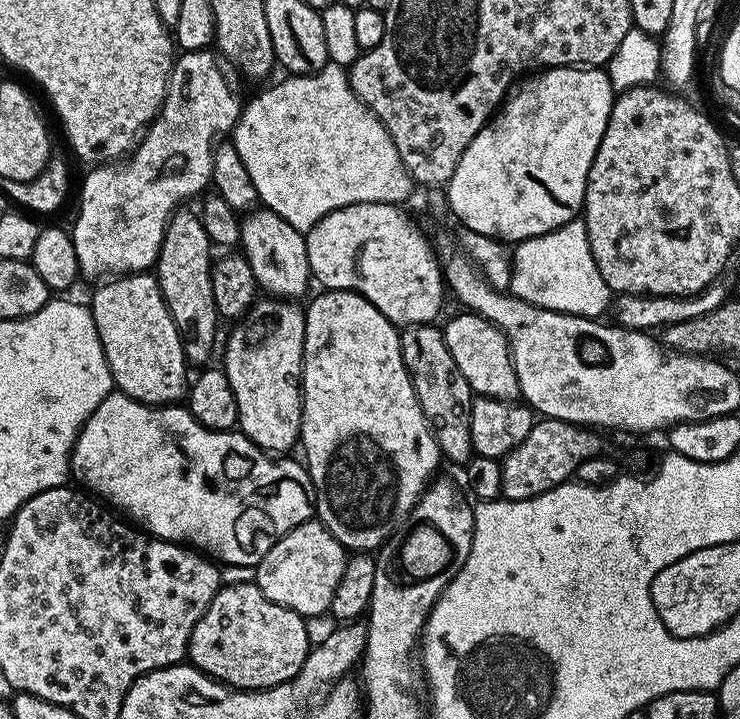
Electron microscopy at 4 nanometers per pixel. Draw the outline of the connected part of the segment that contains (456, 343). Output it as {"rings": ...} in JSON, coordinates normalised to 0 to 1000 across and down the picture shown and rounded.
{"rings":[[[627,431],[623,435],[623,439],[611,439],[597,451],[597,460],[603,481],[608,487],[608,498],[614,498],[624,526],[635,531],[643,551],[696,558],[700,551],[697,516],[692,508],[685,467],[669,451],[653,445],[642,434]]]}

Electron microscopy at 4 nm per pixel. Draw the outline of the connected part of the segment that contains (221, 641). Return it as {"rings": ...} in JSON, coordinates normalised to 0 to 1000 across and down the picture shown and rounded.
{"rings":[[[345,809],[304,812],[292,822],[284,843],[278,843],[278,854],[268,860],[257,882],[253,917],[261,929],[277,935],[280,940],[299,951],[307,951],[311,957],[323,957],[331,962],[355,962],[359,957],[396,946],[408,932],[419,905],[416,868],[418,864],[397,848],[376,843],[376,837],[365,837]]]}

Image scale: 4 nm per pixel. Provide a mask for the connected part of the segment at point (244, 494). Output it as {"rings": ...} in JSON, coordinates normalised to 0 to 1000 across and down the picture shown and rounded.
{"rings":[[[153,548],[138,558],[132,565],[132,570],[127,570],[127,576],[122,576],[119,586],[108,595],[108,605],[104,606],[103,618],[97,622],[95,656],[99,663],[108,662],[109,670],[115,673],[112,677],[120,686],[134,691],[136,697],[146,698],[146,694],[151,694],[158,701],[155,705],[174,725],[188,726],[193,739],[199,740],[201,745],[212,745],[216,751],[230,751],[241,757],[258,759],[265,765],[274,765],[303,784],[346,789],[354,782],[354,776],[359,776],[369,754],[377,751],[380,745],[384,745],[392,737],[397,737],[397,732],[423,722],[427,715],[427,683],[422,675],[415,650],[404,638],[400,638],[401,641],[389,638],[395,637],[374,637],[372,633],[358,629],[347,618],[338,615],[338,609],[332,609],[330,602],[323,598],[291,601],[286,595],[273,592],[254,574],[253,566],[193,562],[174,551]]]}

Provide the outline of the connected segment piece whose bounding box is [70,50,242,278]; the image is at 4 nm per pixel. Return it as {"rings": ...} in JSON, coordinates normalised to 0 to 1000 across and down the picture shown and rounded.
{"rings":[[[245,71],[232,85],[232,102],[216,157],[200,174],[177,216],[166,225],[157,225],[150,231],[130,231],[120,238],[124,241],[115,248],[114,257],[108,261],[108,302],[104,303],[103,313],[96,313],[95,317],[109,385],[146,387],[153,381],[200,378],[216,356],[222,323],[227,318],[227,305],[234,295],[245,288],[246,281],[254,281],[258,273],[265,273],[276,260],[282,260],[286,216],[295,200],[292,188],[296,184],[312,185],[319,177],[327,149],[327,138],[314,124],[301,93],[304,90],[295,82],[291,71]]]}

